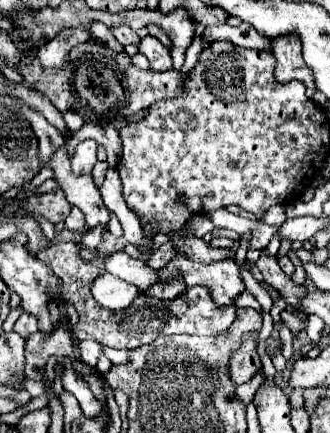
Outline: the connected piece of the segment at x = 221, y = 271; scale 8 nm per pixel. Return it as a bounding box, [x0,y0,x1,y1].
[156,254,244,306]

